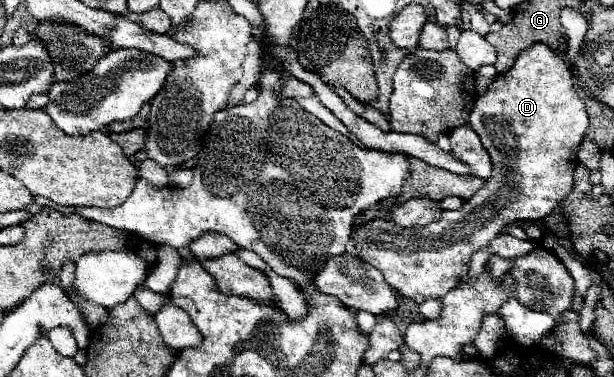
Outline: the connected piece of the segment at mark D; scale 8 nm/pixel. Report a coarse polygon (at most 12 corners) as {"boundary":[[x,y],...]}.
{"boundary":[[538,42],[476,98],[494,166],[460,210],[372,220],[358,256],[442,298],[508,224],[564,202],[588,130],[570,64]]}

